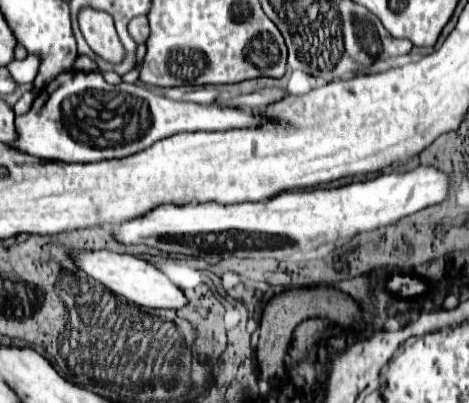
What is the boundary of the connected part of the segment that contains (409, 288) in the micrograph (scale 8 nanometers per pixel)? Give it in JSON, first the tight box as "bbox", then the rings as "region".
{"bbox":[386,274,429,297],"region":[[[396,274],[388,280],[386,290],[406,297],[424,294],[429,290],[429,287],[425,281],[416,278],[416,276]]]}

